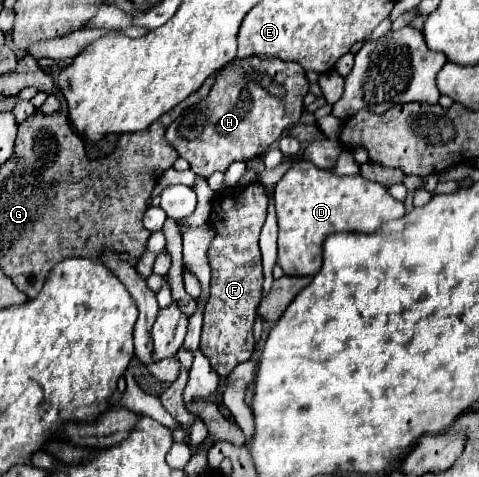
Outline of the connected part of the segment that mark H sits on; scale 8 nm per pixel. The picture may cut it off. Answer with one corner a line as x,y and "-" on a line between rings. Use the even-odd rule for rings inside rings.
270,57
234,59
218,73
210,95
186,109
166,129
166,139
178,155
190,163
190,169
196,175
208,177
214,171
224,173
234,161
248,161
266,153
288,127
294,127
300,121
308,85
310,83
298,63

